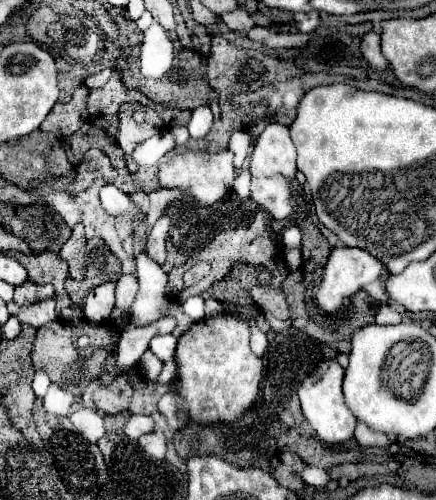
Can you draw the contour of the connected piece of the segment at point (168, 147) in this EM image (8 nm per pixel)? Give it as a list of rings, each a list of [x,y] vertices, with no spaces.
[[[165,130],[161,134],[145,140],[143,144],[139,144],[133,152],[133,158],[139,166],[147,166],[149,162],[157,162],[163,156],[171,154],[173,150],[175,150],[175,136],[169,130]]]

